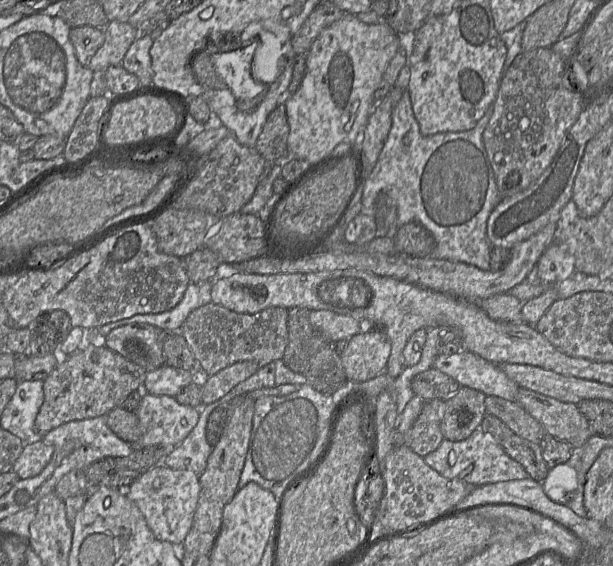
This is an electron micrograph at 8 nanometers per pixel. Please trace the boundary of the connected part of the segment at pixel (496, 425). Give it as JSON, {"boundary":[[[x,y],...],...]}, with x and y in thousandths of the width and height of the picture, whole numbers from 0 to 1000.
{"boundary":[[[796,730],[781,758],[798,767],[837,813],[850,820],[866,846],[876,852],[891,846],[897,827],[884,806],[884,783],[845,770],[814,739]]]}

